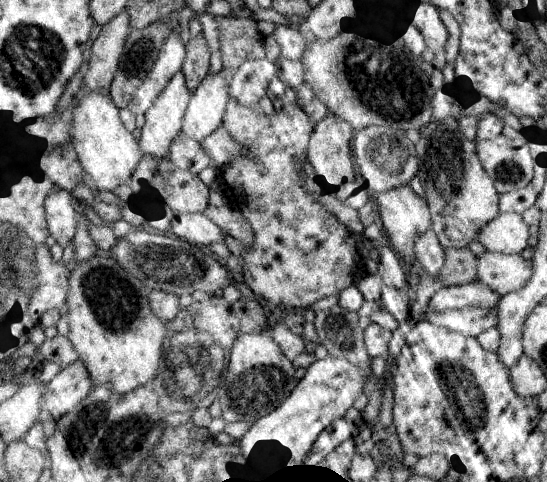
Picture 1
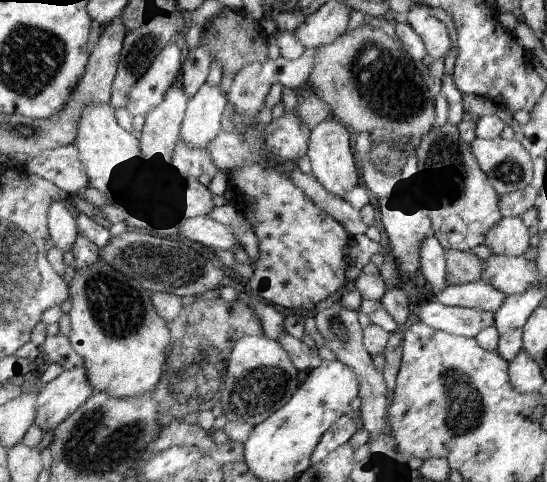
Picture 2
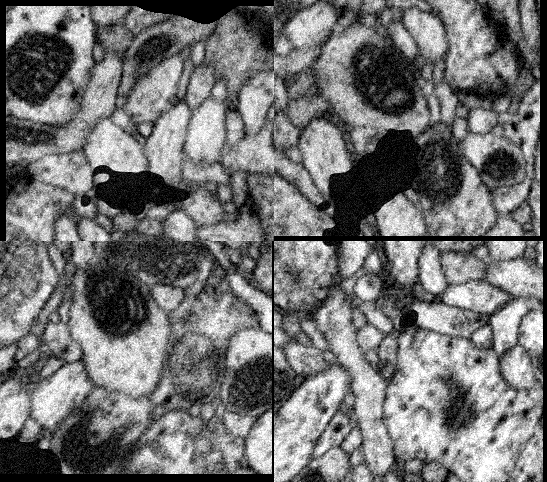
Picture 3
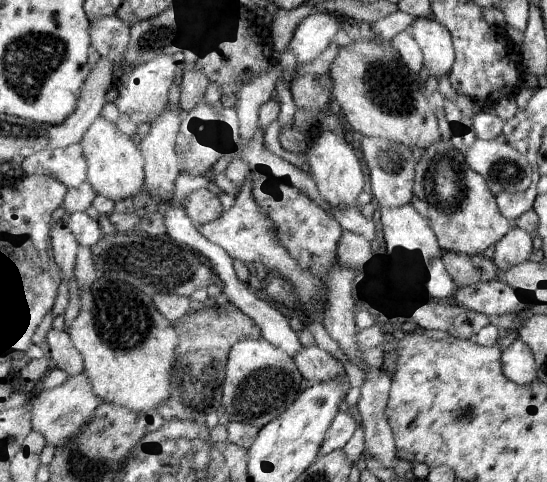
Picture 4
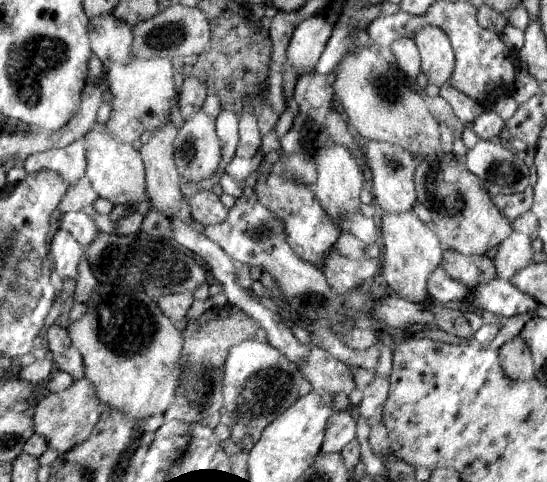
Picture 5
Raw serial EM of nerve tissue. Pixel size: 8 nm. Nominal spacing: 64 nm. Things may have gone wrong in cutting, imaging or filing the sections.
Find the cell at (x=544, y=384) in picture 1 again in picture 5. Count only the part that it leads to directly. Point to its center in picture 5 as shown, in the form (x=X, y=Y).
(x=517, y=361)

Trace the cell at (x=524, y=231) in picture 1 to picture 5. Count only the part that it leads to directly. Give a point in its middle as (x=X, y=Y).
(x=515, y=253)

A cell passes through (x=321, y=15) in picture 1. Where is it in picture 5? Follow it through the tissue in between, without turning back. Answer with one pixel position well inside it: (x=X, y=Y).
(x=310, y=38)

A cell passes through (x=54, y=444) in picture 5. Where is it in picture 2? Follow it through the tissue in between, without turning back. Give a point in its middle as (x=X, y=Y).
(x=58, y=400)

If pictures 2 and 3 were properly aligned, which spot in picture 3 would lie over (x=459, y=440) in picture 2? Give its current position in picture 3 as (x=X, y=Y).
(x=455, y=440)

